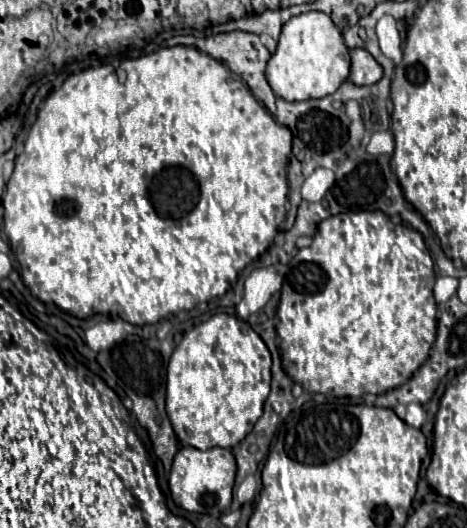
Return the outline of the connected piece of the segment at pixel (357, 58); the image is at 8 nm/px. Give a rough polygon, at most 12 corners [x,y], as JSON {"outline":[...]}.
{"outline":[[351,49],[355,85],[373,85],[381,65],[365,49]]}

